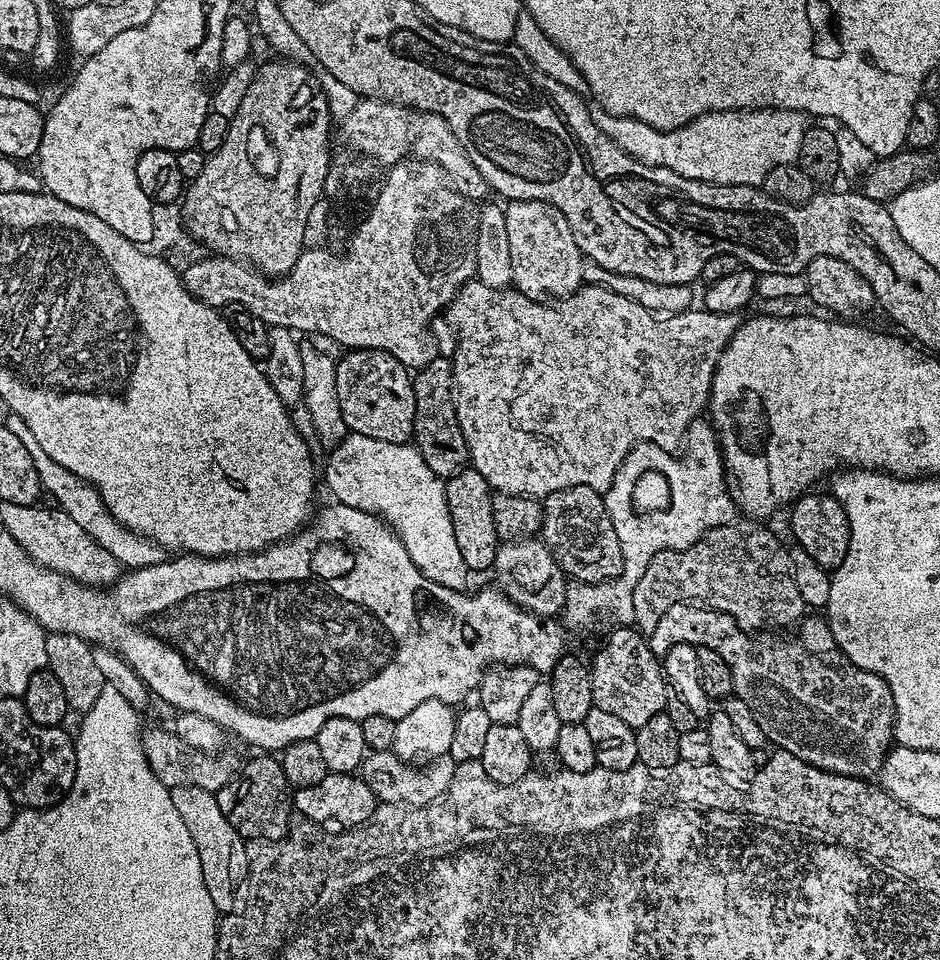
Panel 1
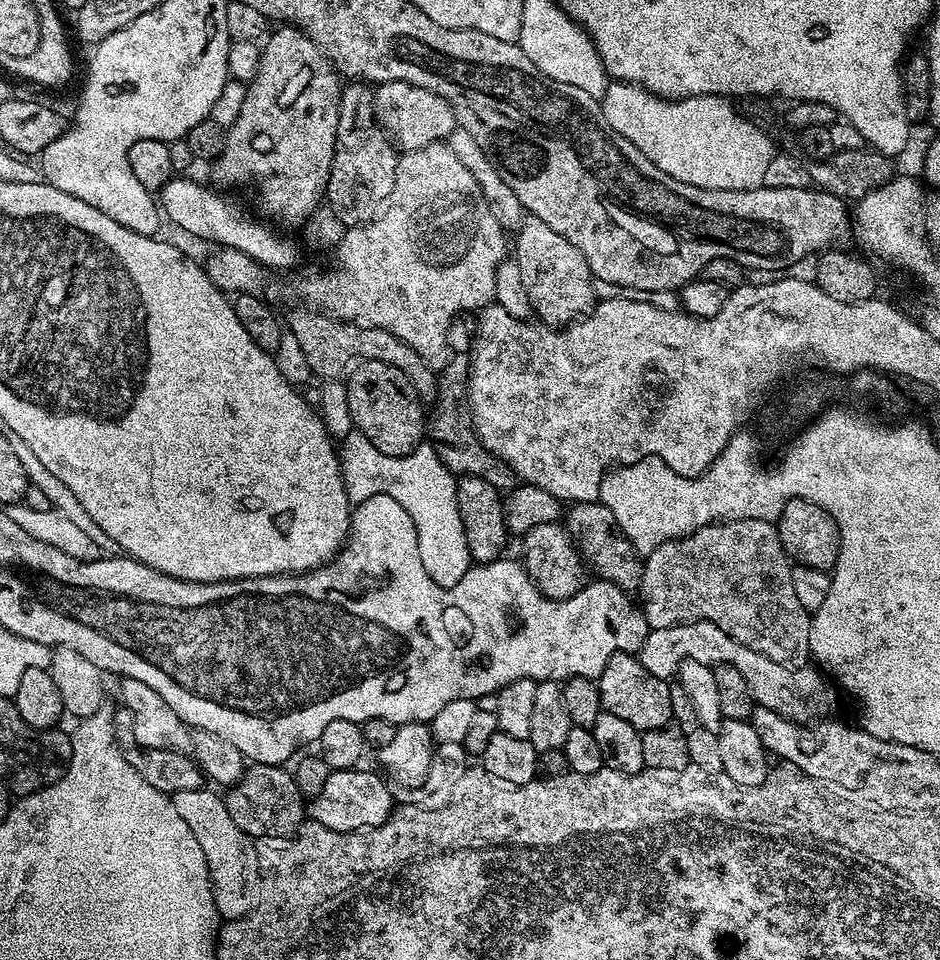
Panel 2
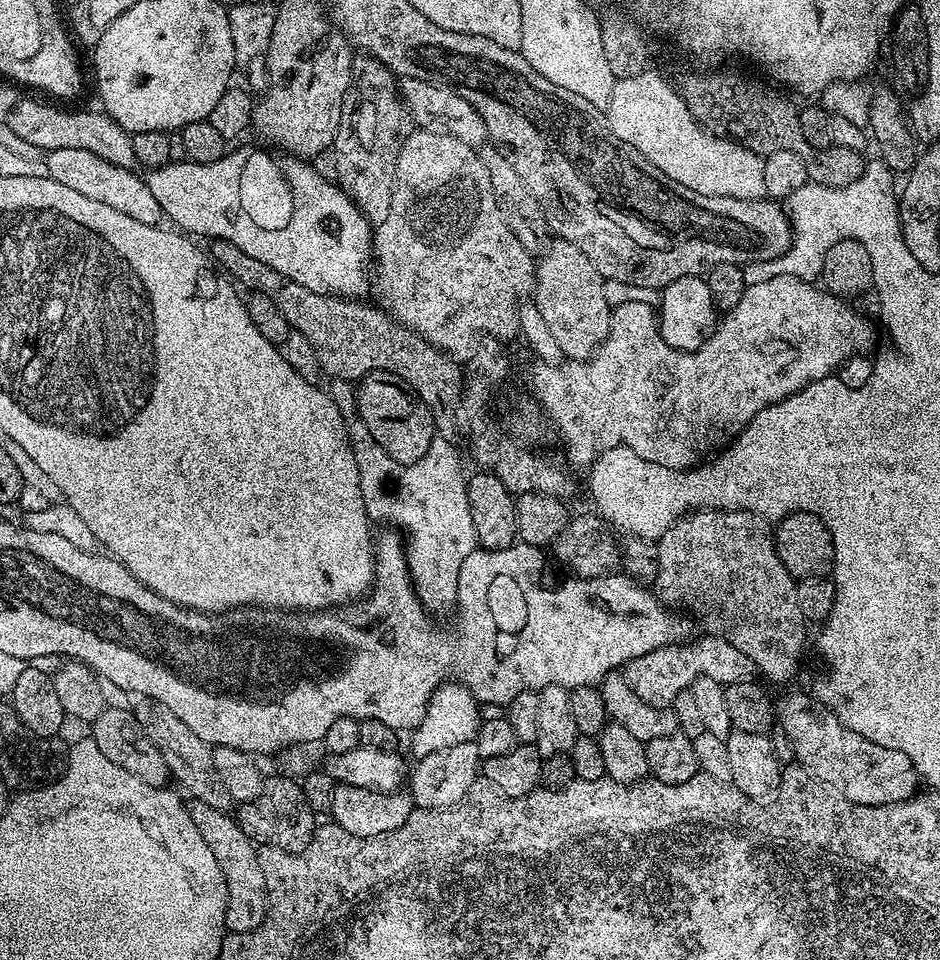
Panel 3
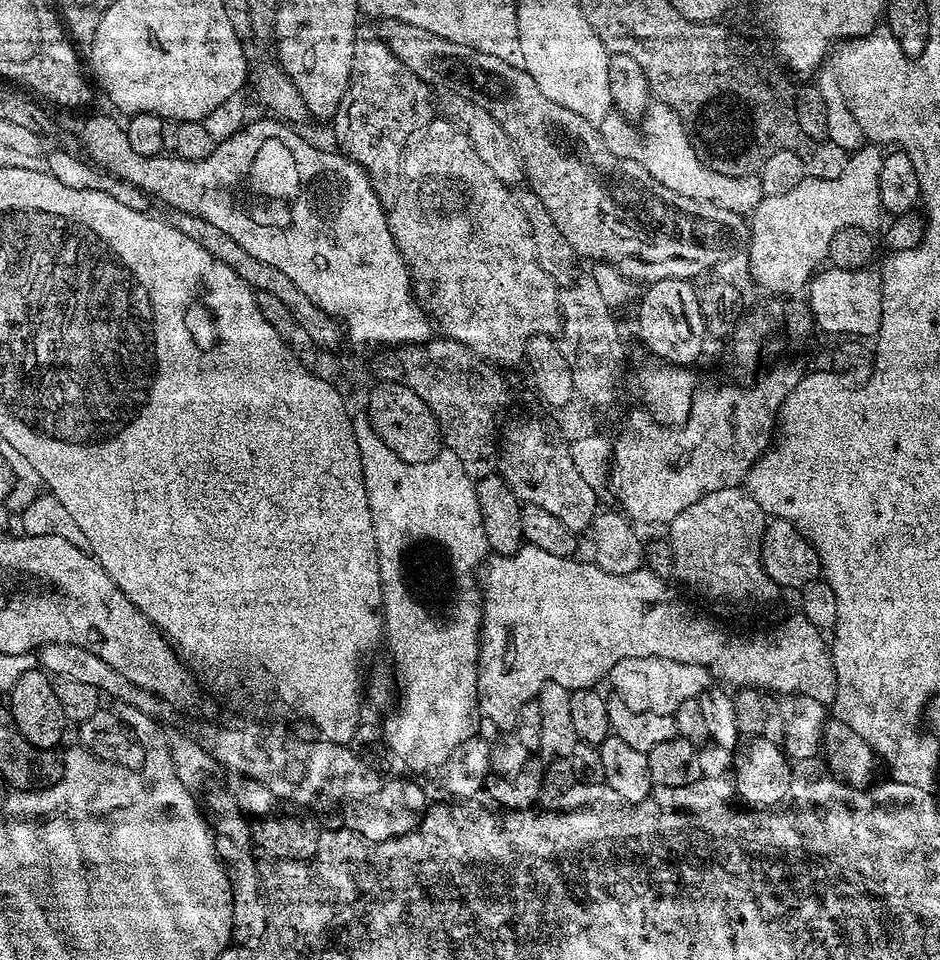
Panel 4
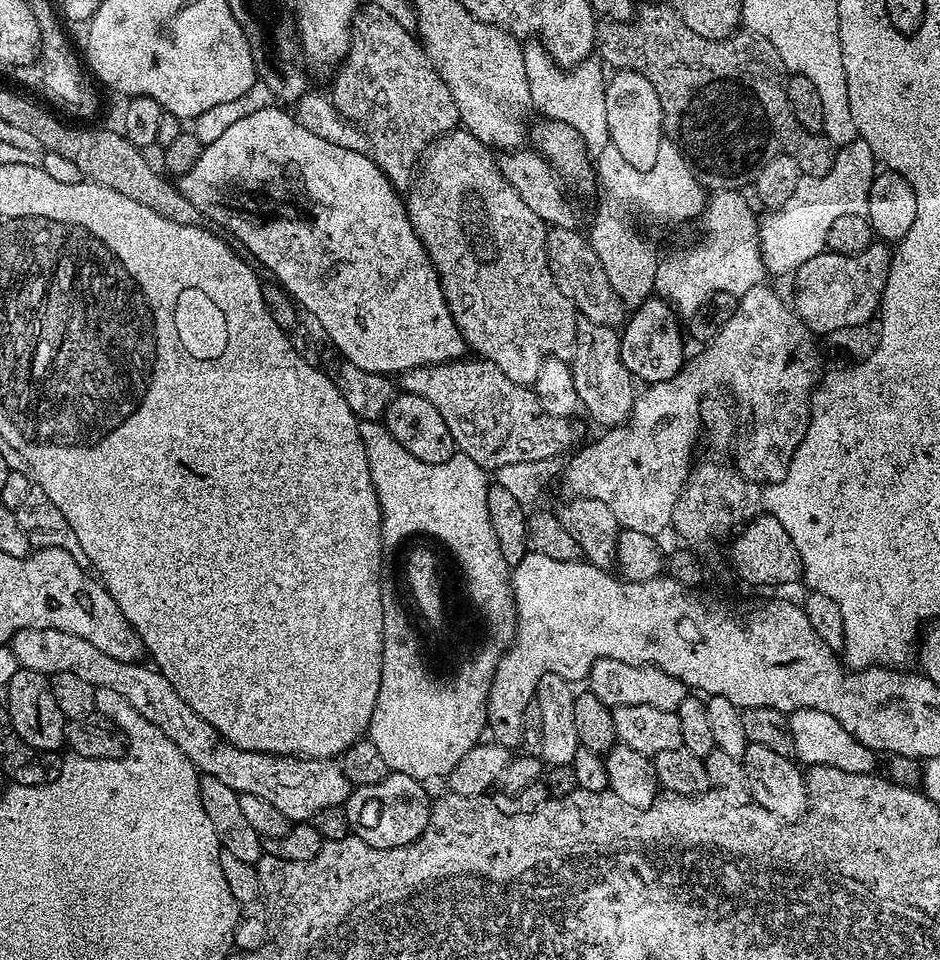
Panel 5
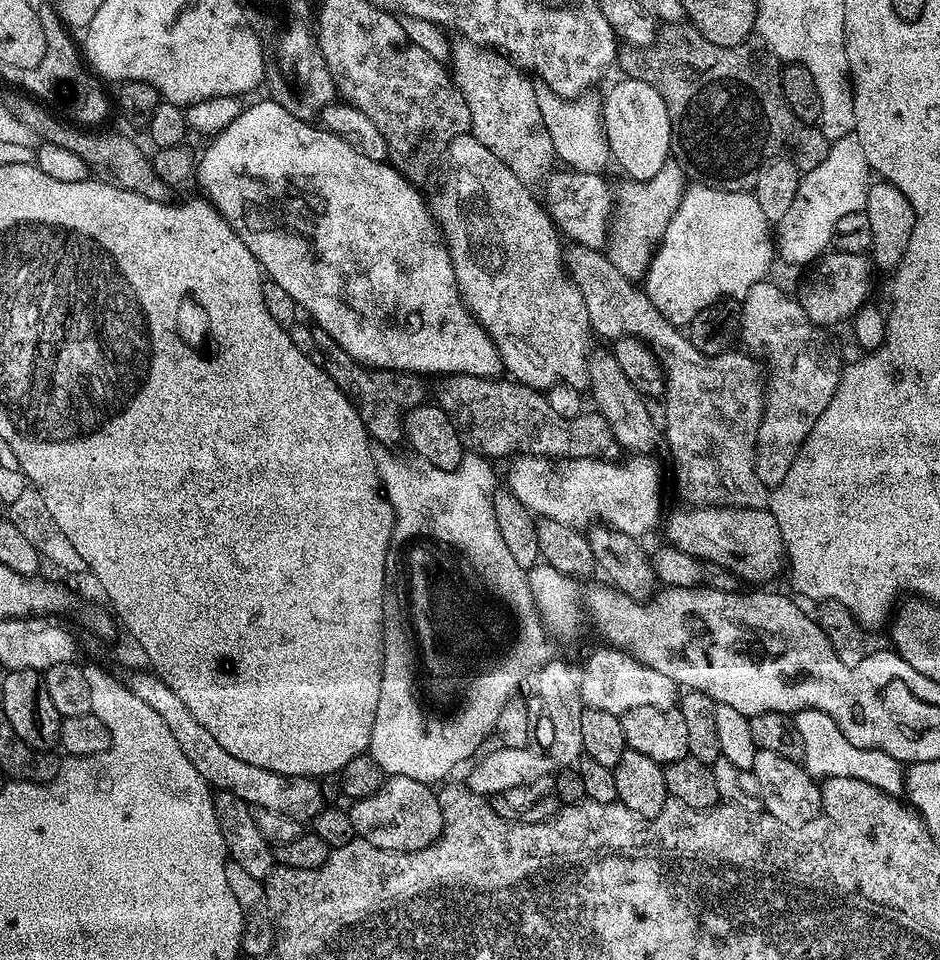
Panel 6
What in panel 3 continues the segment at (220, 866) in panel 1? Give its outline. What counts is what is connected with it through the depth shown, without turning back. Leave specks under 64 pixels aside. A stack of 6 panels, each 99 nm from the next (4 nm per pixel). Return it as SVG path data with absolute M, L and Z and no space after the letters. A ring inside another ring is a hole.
M199 802L188 804L190 818L194 818L194 826L198 826L198 834L206 841L206 846L214 853L218 866L222 866L222 878L226 878L226 890L228 891L228 906L232 912L228 912L228 924L232 928L251 928L260 920L261 908L264 905L263 894L266 893L266 878L262 874L262 866L258 862L258 848L246 834L242 834L240 825L231 815L220 810L214 810L214 806L206 806Z

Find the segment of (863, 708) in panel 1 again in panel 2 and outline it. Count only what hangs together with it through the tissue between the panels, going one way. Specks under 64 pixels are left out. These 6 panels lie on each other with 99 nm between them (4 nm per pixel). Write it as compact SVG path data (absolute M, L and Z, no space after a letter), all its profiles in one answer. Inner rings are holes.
M692 620L688 624L674 624L669 628L653 628L644 639L644 645L640 647L638 653L642 666L646 666L646 670L650 670L654 678L667 681L675 677L676 667L680 665L682 654L702 654L705 661L723 662L734 666L738 674L746 678L746 686L750 690L753 701L759 707L774 710L779 716L785 716L788 720L812 722L817 718L827 717L831 713L828 711L836 704L837 689L831 683L828 685L824 681L823 671L812 666L795 668L774 662L734 642L734 638L727 636L717 624L712 624L708 620Z

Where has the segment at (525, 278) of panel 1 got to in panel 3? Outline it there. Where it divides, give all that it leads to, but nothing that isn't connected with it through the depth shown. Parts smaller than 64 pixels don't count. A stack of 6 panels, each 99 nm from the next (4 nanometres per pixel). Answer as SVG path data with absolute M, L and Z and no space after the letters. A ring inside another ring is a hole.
M559 238L553 239L553 241L552 245L549 243L543 249L545 252L535 261L534 302L538 306L546 326L550 326L550 334L554 334L554 342L558 342L565 357L572 362L584 362L608 336L613 306L608 304L603 293L605 279L598 274L598 270L590 262L590 258L586 258L586 254L582 254L582 250L578 250L578 246L574 246L570 242Z

